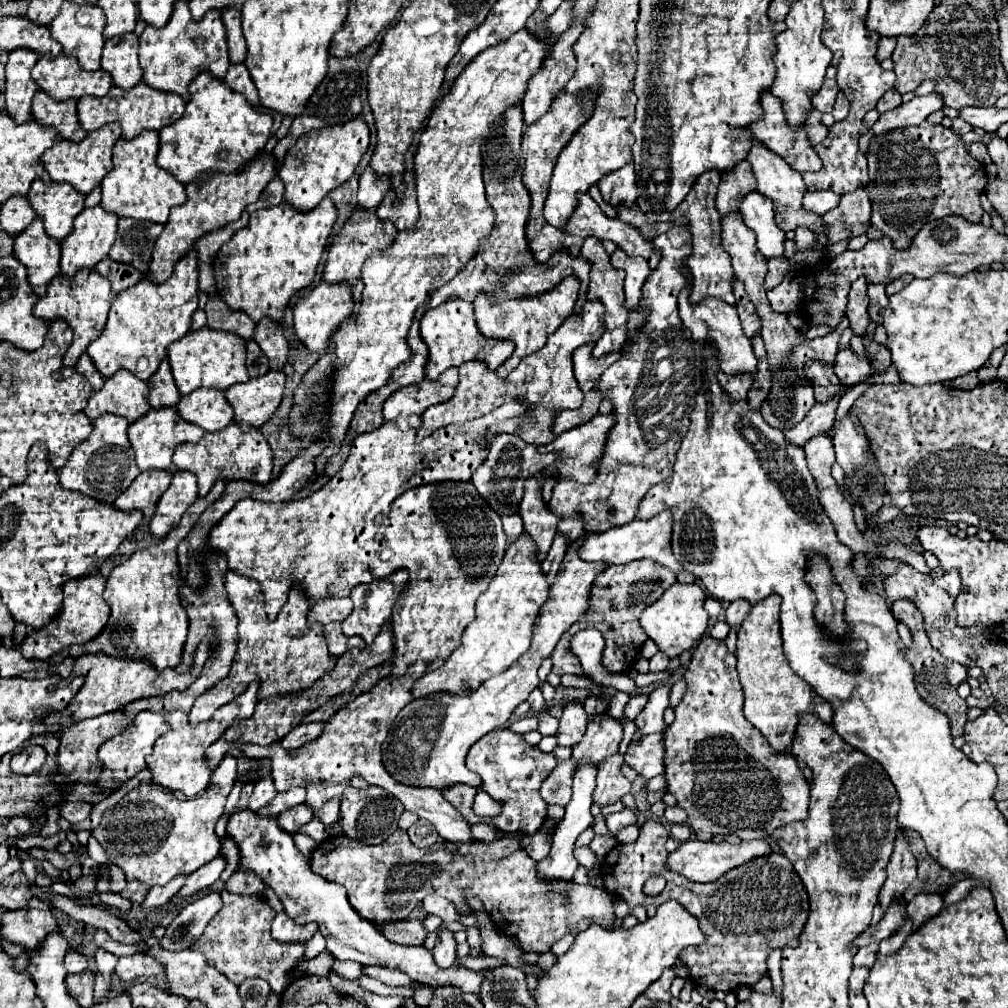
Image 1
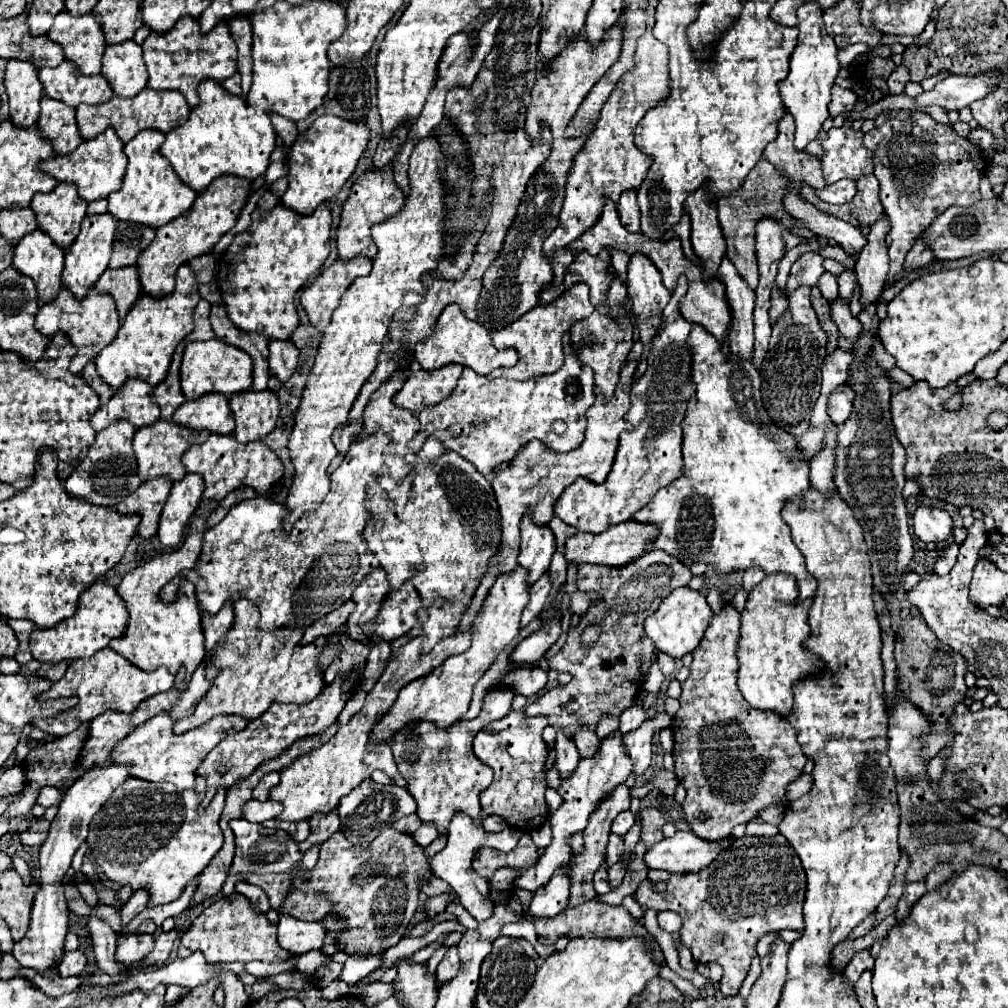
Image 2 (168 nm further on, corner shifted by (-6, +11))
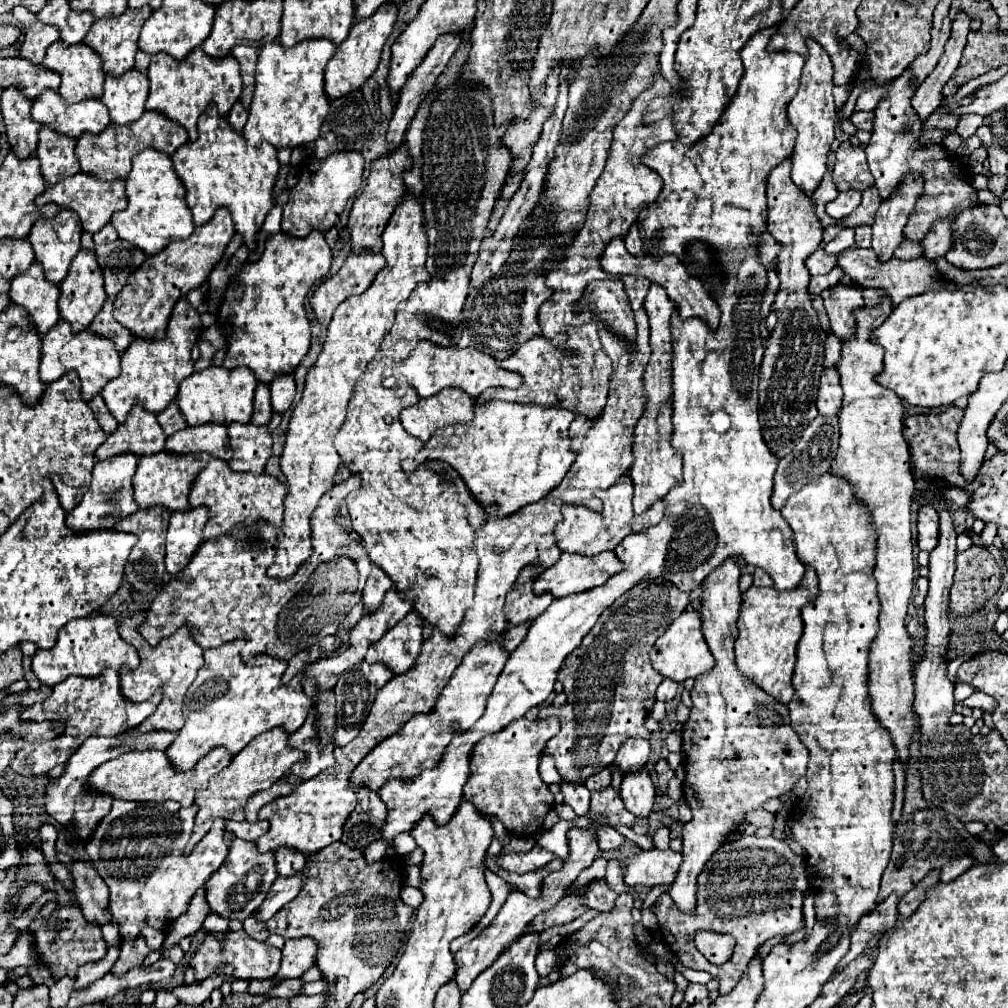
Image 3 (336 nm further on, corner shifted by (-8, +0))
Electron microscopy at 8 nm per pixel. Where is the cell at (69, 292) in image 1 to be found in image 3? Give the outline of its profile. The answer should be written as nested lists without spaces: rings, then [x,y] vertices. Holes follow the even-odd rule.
[[[58,321],[58,325],[42,337],[42,363],[40,363],[40,379],[48,387],[50,383],[58,381],[68,371],[76,371],[78,379],[82,383],[84,401],[88,403],[94,399],[108,381],[116,379],[120,375],[120,355],[116,355],[116,349],[108,339],[100,339],[98,335],[92,335],[92,331],[82,331],[80,335],[72,335],[68,323]]]

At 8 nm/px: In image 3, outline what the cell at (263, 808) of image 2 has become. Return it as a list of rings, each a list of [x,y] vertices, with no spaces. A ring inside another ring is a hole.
[[[226,821],[224,831],[232,833],[234,837],[240,837],[244,841],[256,841],[260,835],[264,835],[264,831],[268,831],[268,823],[264,823],[264,821],[256,821],[256,823]]]

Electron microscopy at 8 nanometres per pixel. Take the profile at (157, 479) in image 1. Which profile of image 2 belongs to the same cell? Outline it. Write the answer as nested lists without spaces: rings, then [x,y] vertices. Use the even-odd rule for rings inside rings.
[[[166,476],[146,480],[136,488],[136,492],[126,496],[116,506],[116,510],[120,514],[140,514],[142,520],[138,526],[138,534],[144,538],[150,538],[156,534],[160,512],[166,498],[170,496],[170,488],[172,488],[172,482]]]

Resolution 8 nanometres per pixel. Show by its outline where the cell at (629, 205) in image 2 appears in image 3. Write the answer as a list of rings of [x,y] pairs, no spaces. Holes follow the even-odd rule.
[[[632,225],[632,231],[626,235],[624,243],[626,243],[626,249],[628,249],[630,255],[634,255],[634,257],[644,257],[642,239],[640,239],[640,235],[638,235],[638,231],[636,231],[636,225]]]

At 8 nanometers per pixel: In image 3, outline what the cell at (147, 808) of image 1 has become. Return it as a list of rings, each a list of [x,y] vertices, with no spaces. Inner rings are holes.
[[[114,801],[110,813],[96,827],[92,841],[86,843],[86,853],[92,867],[110,889],[108,913],[118,925],[124,941],[136,939],[142,927],[164,931],[180,917],[194,893],[208,877],[224,863],[228,847],[224,843],[224,821],[216,819],[208,835],[194,847],[190,855],[182,855],[190,839],[196,805],[180,807],[174,801],[166,803],[128,803]]]

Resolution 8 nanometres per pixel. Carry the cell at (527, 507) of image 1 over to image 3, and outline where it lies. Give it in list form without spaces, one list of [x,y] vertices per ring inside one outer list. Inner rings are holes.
[[[526,567],[516,583],[516,591],[508,593],[504,615],[510,625],[522,625],[528,621],[532,623],[554,601],[552,595],[542,595],[540,599],[532,595],[532,579],[536,579],[534,573],[538,571],[538,567]]]

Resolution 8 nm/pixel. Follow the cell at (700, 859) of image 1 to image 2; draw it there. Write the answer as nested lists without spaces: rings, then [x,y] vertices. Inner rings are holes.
[[[676,832],[672,838],[664,838],[660,844],[654,844],[644,854],[644,862],[648,868],[674,874],[700,872],[708,868],[718,854],[730,848],[730,844],[732,838],[704,840],[694,832]]]

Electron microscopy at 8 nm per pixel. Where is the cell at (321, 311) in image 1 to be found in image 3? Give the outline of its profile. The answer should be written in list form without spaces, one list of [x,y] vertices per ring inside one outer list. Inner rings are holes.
[[[366,251],[360,255],[356,253],[348,255],[340,271],[330,279],[326,279],[310,299],[310,305],[316,313],[318,323],[328,327],[332,321],[334,309],[348,297],[364,293],[372,285],[376,273],[384,267],[384,263],[386,261],[380,253]]]

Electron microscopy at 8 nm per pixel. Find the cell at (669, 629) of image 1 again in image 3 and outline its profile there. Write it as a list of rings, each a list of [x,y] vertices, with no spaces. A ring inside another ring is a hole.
[[[684,611],[678,619],[674,619],[668,631],[660,639],[656,639],[656,645],[650,651],[650,659],[652,659],[652,667],[656,669],[656,673],[676,683],[708,673],[714,667],[714,657],[706,645],[706,639],[702,637],[700,615],[696,611]]]

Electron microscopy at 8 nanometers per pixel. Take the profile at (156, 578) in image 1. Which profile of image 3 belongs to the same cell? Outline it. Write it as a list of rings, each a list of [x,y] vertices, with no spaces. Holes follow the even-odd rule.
[[[144,611],[136,613],[134,617],[128,617],[124,621],[124,625],[120,627],[120,635],[126,643],[130,643],[132,647],[136,647],[138,655],[140,655],[140,667],[136,671],[120,671],[120,691],[122,697],[128,701],[144,701],[148,699],[158,687],[162,687],[162,701],[158,705],[158,709],[152,713],[150,719],[146,719],[140,727],[134,729],[134,733],[148,733],[154,729],[164,729],[164,731],[180,731],[180,727],[184,725],[182,719],[182,701],[184,701],[184,693],[186,689],[192,685],[196,671],[200,669],[200,663],[204,663],[202,657],[202,647],[192,639],[192,635],[188,633],[188,627],[180,627],[174,635],[170,635],[168,639],[162,639],[158,643],[158,647],[150,647],[148,643],[144,643],[142,647],[138,647],[138,631],[136,631],[136,623],[140,623],[140,619],[144,619]]]

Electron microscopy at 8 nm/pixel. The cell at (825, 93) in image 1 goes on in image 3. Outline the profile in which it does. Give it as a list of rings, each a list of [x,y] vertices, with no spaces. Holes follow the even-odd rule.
[[[874,111],[852,113],[850,121],[852,121],[858,129],[862,129],[862,131],[870,131],[870,133],[872,133],[872,129],[874,129]]]

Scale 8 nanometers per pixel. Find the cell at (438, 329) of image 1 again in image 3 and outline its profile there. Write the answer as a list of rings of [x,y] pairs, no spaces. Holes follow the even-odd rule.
[[[418,343],[418,347],[408,355],[404,363],[396,367],[396,379],[408,383],[416,389],[420,399],[432,397],[440,393],[446,387],[456,387],[468,393],[472,399],[476,399],[484,389],[488,387],[508,387],[516,389],[522,385],[522,375],[516,375],[512,371],[502,369],[494,357],[484,355],[470,349],[458,349],[458,347],[436,347],[434,343]]]

